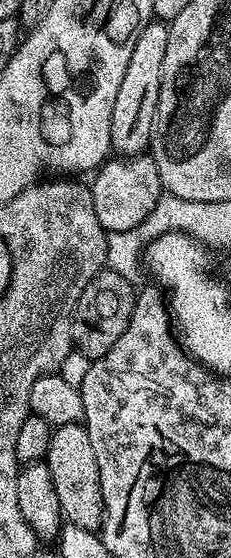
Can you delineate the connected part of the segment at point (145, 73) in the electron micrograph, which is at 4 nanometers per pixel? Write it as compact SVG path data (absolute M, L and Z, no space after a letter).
M152 21L136 39L136 49L132 51L132 61L128 61L128 73L120 81L120 93L116 105L112 105L112 125L110 145L119 156L130 157L151 146L152 128L158 118L158 80L164 73L164 53L166 52L165 22Z

